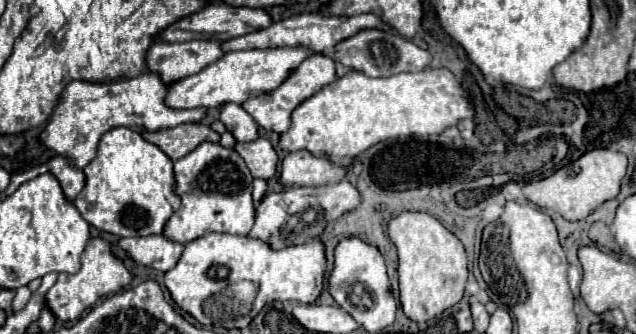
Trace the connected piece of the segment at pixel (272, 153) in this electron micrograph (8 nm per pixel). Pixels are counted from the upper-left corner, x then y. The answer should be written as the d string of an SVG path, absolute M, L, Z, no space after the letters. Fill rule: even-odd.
M260 137L258 141L252 141L252 143L236 143L234 149L246 161L248 169L252 171L252 175L256 179L268 181L276 175L278 153L276 153L276 149L272 147L272 143L268 139Z

